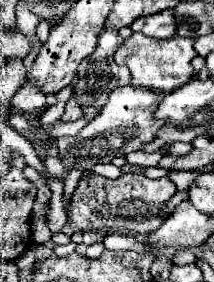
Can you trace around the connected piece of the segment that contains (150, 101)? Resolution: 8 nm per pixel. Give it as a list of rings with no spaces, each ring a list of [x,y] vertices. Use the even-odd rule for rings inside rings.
[[[123,86],[111,92],[99,116],[95,116],[77,136],[55,138],[55,146],[59,148],[65,170],[77,168],[85,172],[97,164],[109,164],[117,156],[127,156],[129,152],[139,150],[141,144],[151,142],[163,126],[159,120],[153,120],[153,112],[157,110],[159,102],[161,102],[161,94],[147,88]]]

